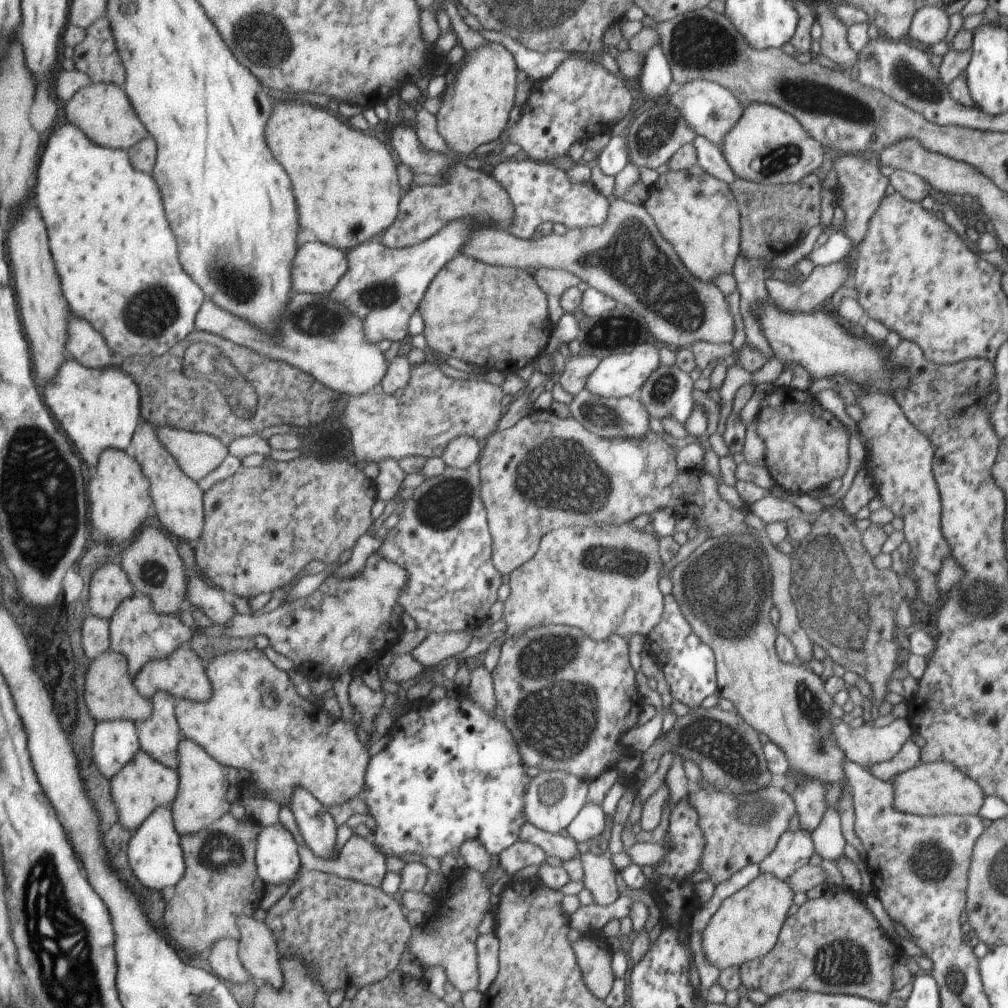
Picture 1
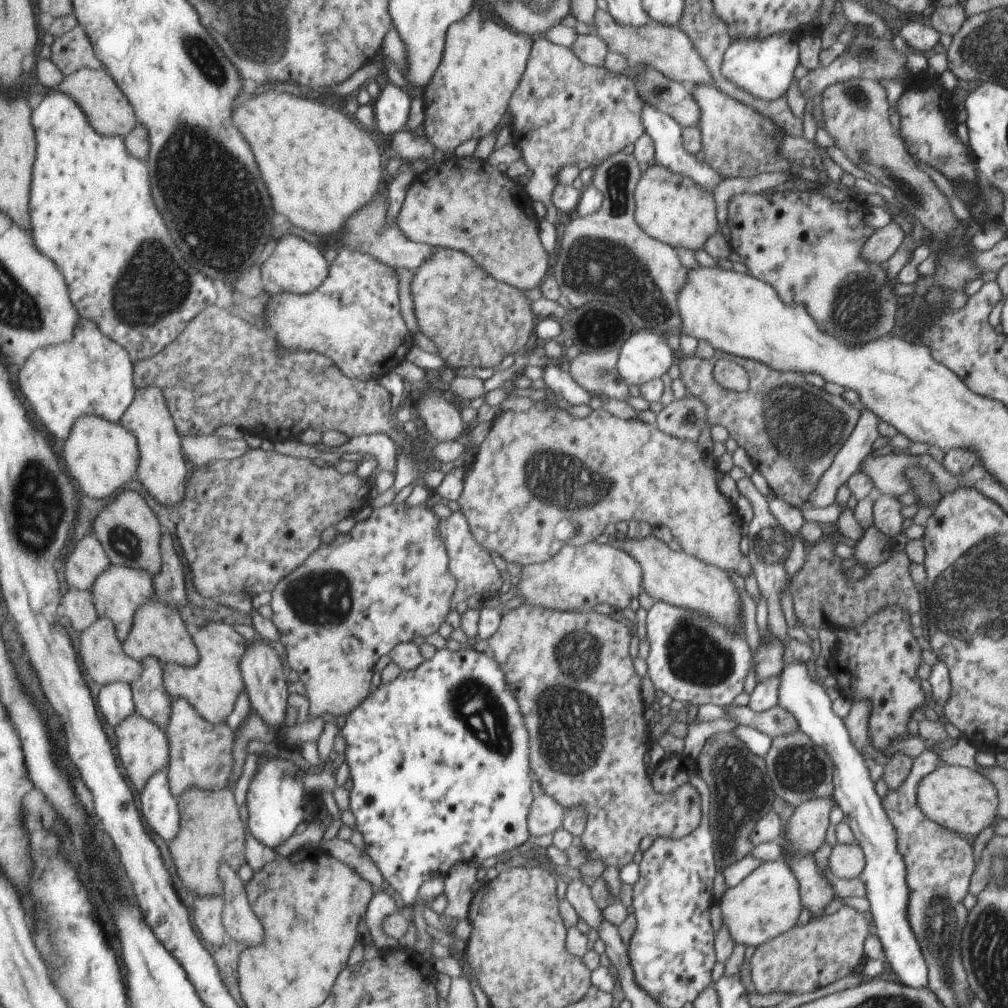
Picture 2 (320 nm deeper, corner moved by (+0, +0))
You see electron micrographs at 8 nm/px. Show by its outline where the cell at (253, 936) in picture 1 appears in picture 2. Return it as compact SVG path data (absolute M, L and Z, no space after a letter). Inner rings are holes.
M229 863L223 864L221 868L224 884L222 917L227 937L241 940L247 946L255 946L263 942L263 924L251 908L243 880L239 878L236 870Z

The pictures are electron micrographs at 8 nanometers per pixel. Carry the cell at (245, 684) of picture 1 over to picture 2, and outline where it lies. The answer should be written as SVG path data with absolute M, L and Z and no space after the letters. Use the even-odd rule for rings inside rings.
M220 621L203 625L192 637L200 650L200 662L195 667L163 663L165 688L173 699L186 698L208 721L225 723L235 708L237 696L246 688L244 672L240 667L240 660L248 648L245 638L232 625Z

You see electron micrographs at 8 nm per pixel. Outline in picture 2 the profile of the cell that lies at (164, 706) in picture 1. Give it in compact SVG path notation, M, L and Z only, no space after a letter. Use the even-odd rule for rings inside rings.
M157 657L142 662L143 672L132 686L136 711L165 729L172 716L172 696L164 685L164 665Z

